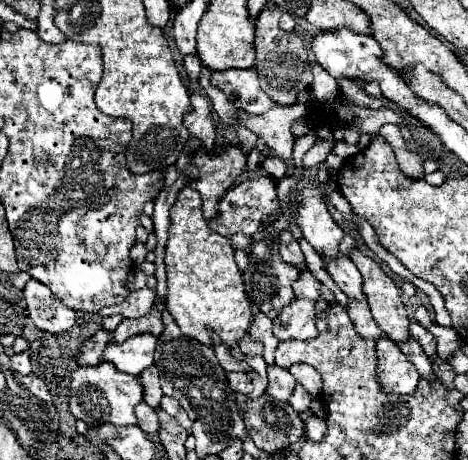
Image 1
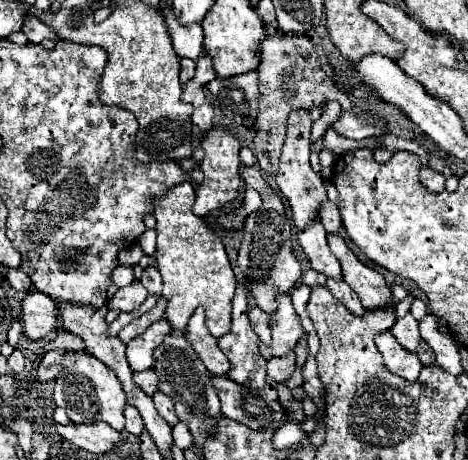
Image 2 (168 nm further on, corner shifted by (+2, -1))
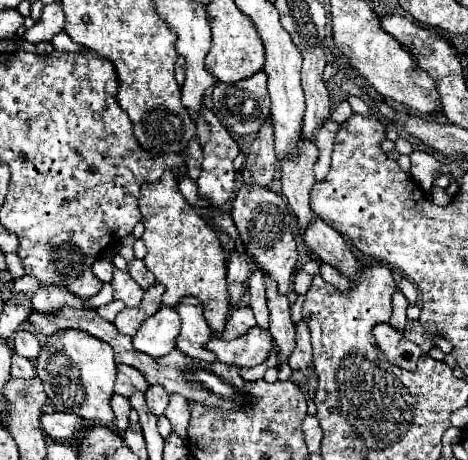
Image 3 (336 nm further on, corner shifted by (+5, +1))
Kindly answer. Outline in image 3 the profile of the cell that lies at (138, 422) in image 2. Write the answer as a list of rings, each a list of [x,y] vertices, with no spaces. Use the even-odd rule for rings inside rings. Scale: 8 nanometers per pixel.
[[[114,394],[110,406],[112,406],[114,414],[116,414],[116,428],[118,428],[120,432],[124,432],[126,426],[128,426],[128,412],[130,412],[128,398],[124,398],[124,396],[120,396],[120,394]]]

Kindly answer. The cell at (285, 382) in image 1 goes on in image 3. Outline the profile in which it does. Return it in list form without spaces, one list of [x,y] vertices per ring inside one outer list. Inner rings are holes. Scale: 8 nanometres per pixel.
[[[264,274],[266,302],[270,310],[270,334],[280,348],[280,364],[288,360],[294,350],[294,324],[290,318],[290,302],[286,296],[278,294],[276,282]]]

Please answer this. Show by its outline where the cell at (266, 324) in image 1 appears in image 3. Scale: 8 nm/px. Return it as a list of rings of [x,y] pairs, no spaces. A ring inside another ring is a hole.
[[[240,306],[240,308],[236,308],[236,310],[228,316],[226,330],[224,330],[222,334],[214,334],[214,336],[230,340],[232,336],[242,336],[242,334],[246,334],[252,326],[256,326],[252,308],[250,308],[250,306]]]

